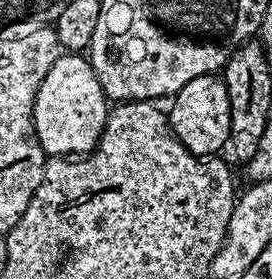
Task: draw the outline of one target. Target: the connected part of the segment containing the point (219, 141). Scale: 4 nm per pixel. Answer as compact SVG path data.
M218 75L193 78L176 92L170 101L169 127L191 153L200 158L211 158L222 148L228 147L231 138L231 111L229 110L229 94L225 82Z

